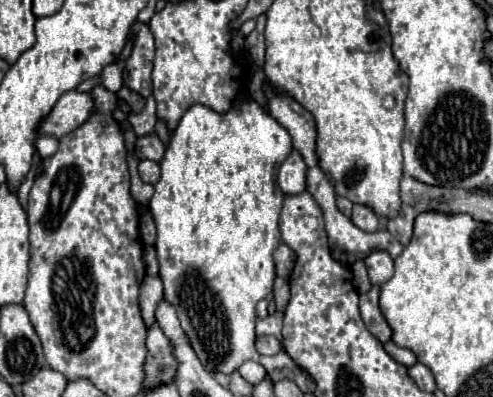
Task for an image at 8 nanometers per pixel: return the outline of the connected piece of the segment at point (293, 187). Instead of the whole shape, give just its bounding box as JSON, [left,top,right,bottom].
[278,150,306,196]

